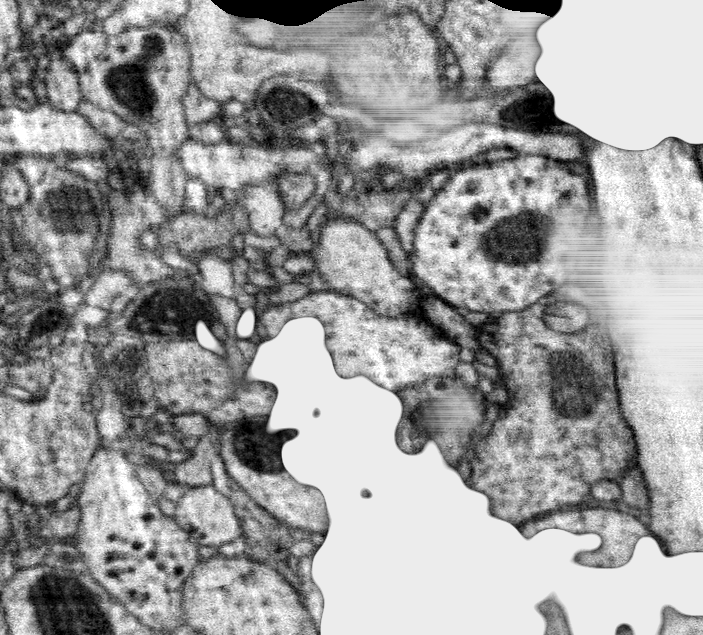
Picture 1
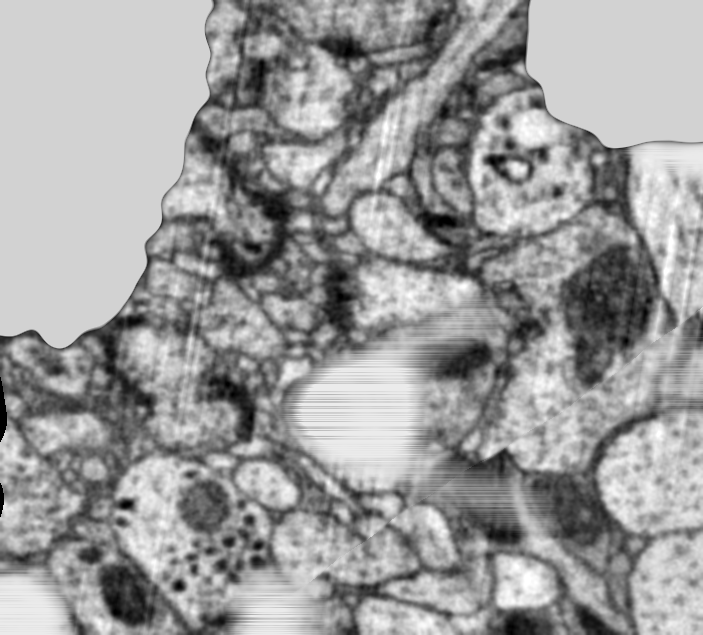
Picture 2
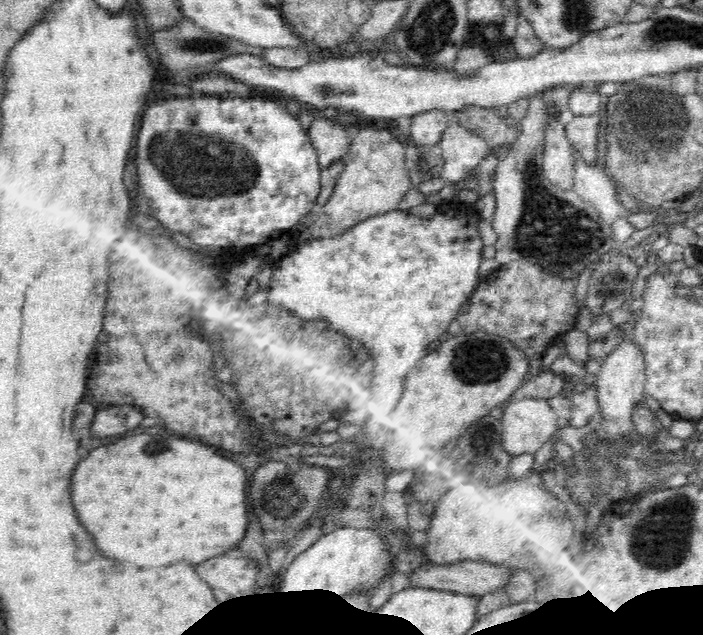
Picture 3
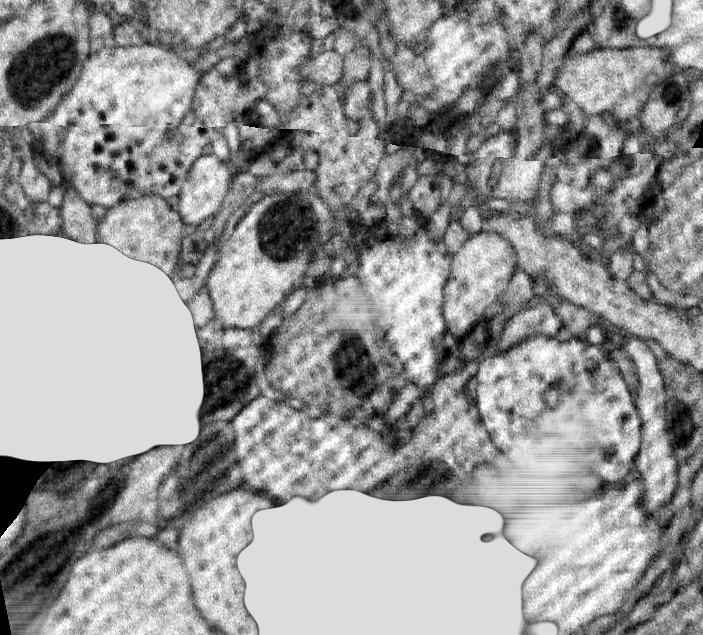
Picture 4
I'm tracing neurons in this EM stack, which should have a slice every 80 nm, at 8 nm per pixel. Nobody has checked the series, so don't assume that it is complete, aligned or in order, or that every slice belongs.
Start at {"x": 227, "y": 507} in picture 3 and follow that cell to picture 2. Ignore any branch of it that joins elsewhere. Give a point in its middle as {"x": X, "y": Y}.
{"x": 682, "y": 471}

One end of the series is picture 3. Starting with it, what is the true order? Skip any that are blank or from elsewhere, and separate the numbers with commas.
3, 1, 4, 2

